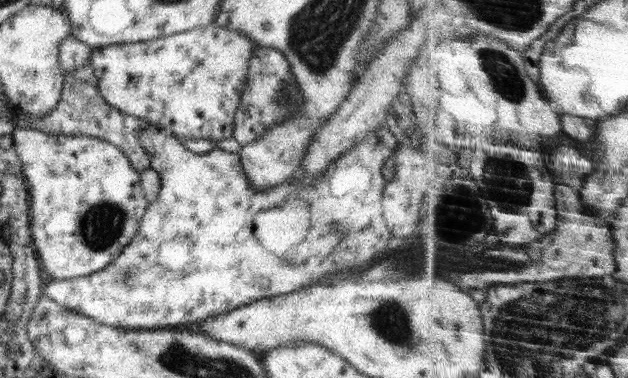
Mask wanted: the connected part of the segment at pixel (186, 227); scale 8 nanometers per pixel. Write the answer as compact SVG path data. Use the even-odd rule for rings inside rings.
M156 126L145 127L139 133L139 140L149 155L150 169L160 176L161 188L158 199L148 204L140 218L138 233L104 269L67 280L52 279L42 290L42 295L58 305L79 311L94 321L130 330L164 329L168 325L192 323L260 298L292 293L322 279L327 281L326 277L334 273L361 271L396 244L381 206L386 183L382 166L400 146L387 127L372 130L333 161L319 179L307 183L301 176L293 177L267 189L251 186L238 153L216 147L207 153L195 154L179 138ZM289 197L296 198L296 245L280 257L260 245L254 235L253 219L255 213L276 209Z

